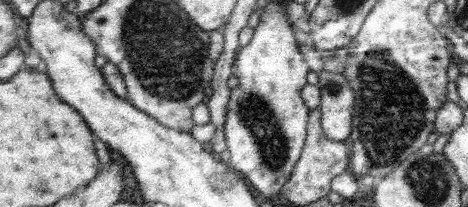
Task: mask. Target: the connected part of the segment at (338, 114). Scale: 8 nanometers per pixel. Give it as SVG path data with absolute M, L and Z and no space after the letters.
M322 70L318 77L322 130L328 140L347 142L352 130L354 92L341 74Z

